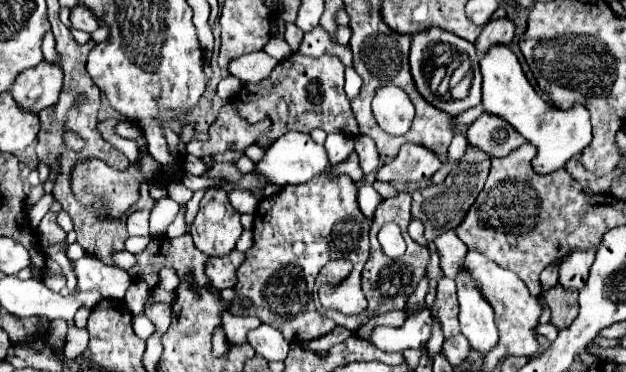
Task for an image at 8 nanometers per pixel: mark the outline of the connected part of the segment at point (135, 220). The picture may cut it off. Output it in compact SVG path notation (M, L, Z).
M140 210L142 214L134 212L128 216L128 234L130 236L148 236L148 218L150 210Z

